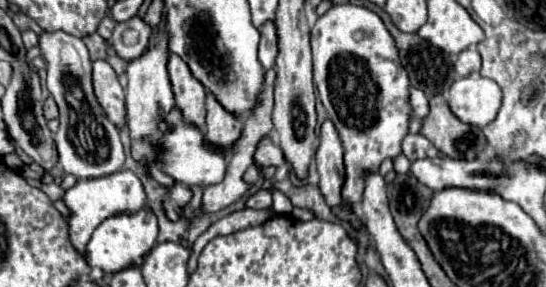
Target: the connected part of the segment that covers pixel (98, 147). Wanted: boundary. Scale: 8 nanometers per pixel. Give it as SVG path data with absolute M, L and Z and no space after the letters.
M43 31L37 47L41 49L41 57L47 65L45 85L59 107L59 131L55 133L55 145L59 155L57 161L63 171L75 175L77 179L97 179L119 171L125 161L119 129L107 119L93 95L91 59L83 39L65 31Z

